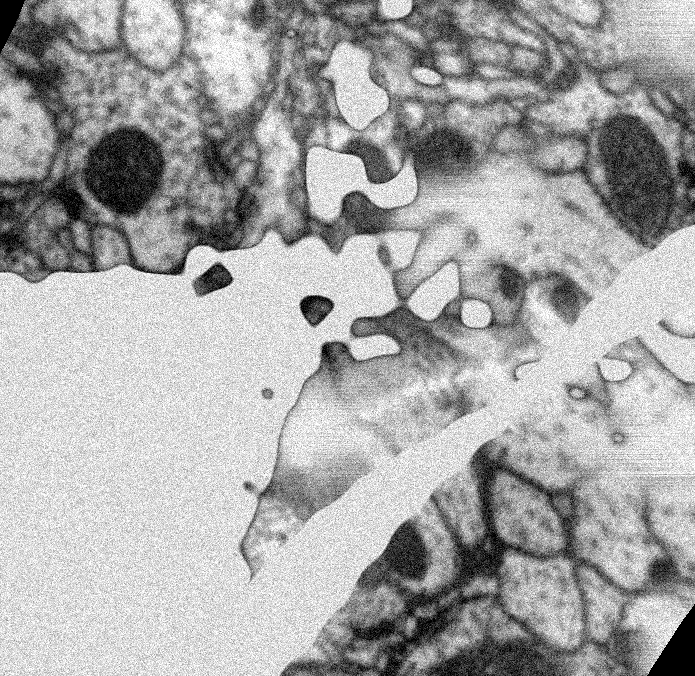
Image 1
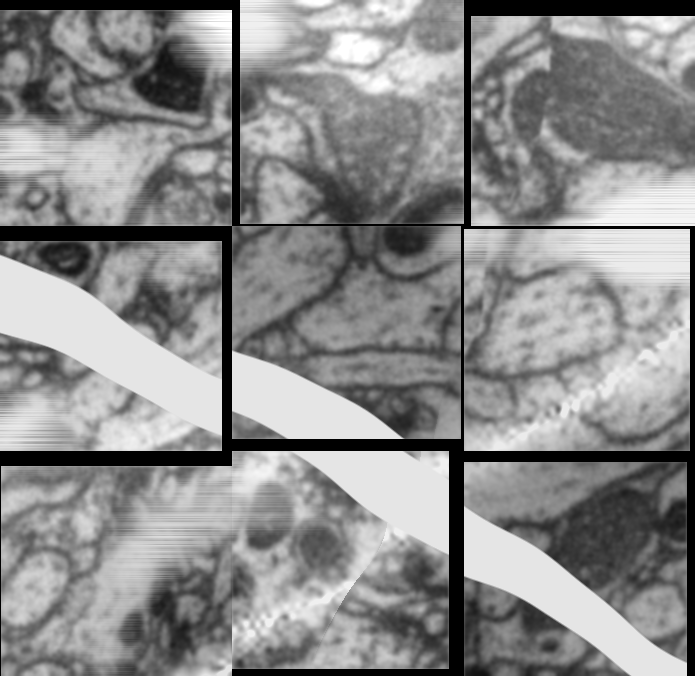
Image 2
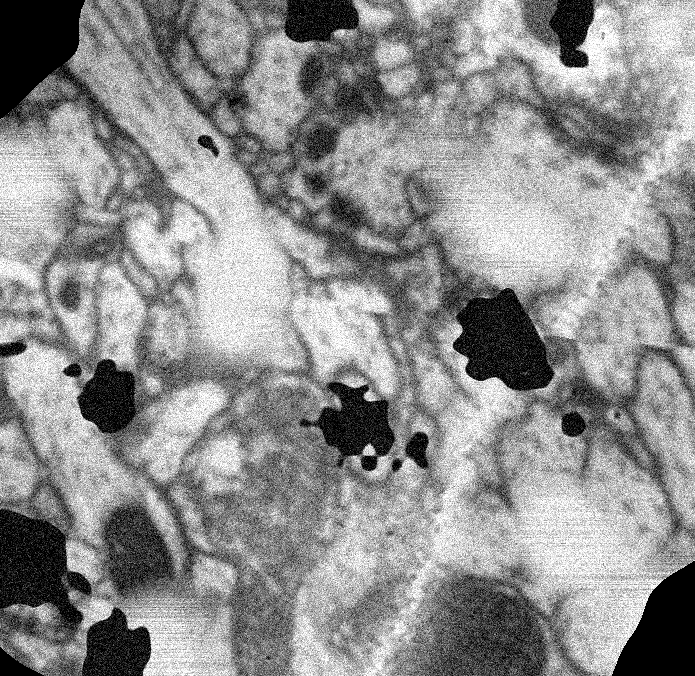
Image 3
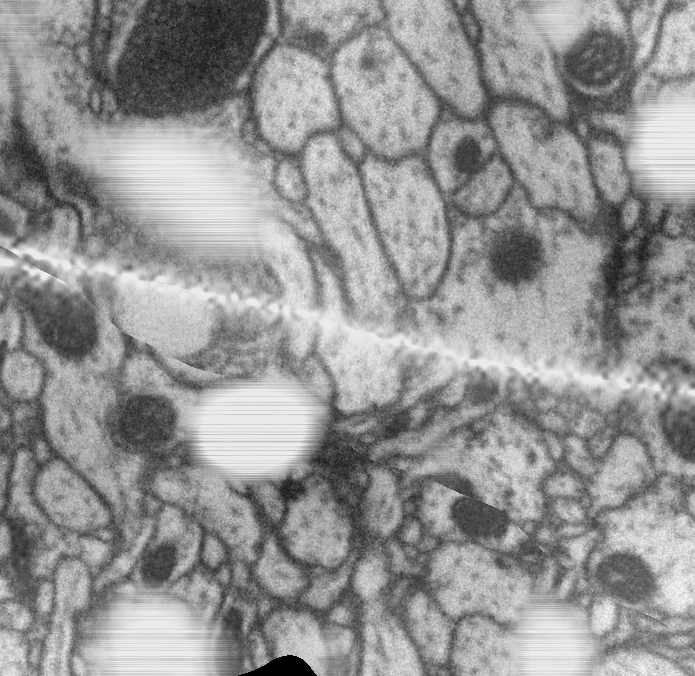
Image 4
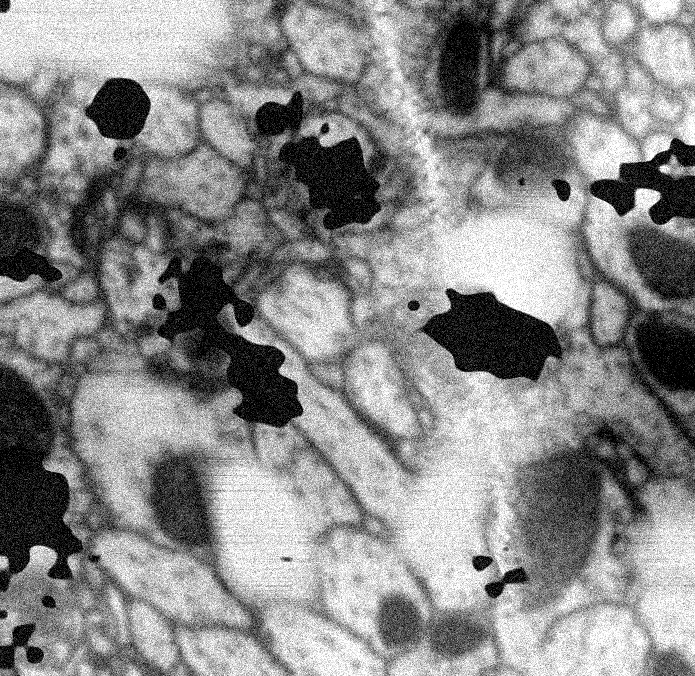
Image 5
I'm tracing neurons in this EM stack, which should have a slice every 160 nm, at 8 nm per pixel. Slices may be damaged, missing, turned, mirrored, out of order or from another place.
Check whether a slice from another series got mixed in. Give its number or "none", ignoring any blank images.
none

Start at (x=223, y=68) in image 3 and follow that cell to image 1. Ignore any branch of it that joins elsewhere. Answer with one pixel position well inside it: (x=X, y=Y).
(x=150, y=25)

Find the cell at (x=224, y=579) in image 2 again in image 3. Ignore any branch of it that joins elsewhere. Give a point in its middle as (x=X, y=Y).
(x=390, y=53)

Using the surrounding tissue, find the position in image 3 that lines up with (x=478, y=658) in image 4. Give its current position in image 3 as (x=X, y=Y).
(x=216, y=48)

